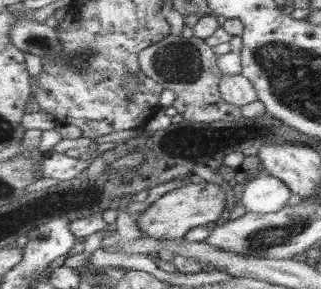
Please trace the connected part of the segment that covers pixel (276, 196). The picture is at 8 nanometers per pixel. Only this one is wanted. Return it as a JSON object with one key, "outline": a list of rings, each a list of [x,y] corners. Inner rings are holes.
{"outline":[[[264,172],[244,186],[241,203],[248,212],[278,213],[289,207],[292,193],[283,180]]]}

